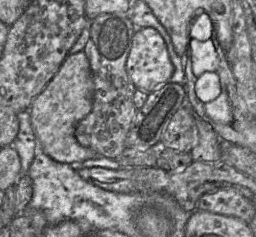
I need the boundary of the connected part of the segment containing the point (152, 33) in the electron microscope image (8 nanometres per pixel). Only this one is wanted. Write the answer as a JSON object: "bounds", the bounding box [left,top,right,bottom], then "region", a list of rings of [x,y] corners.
{"bounds":[126,28,174,94],"region":[[[154,28],[135,29],[126,72],[136,89],[148,94],[170,82],[174,66],[163,38]]]}

